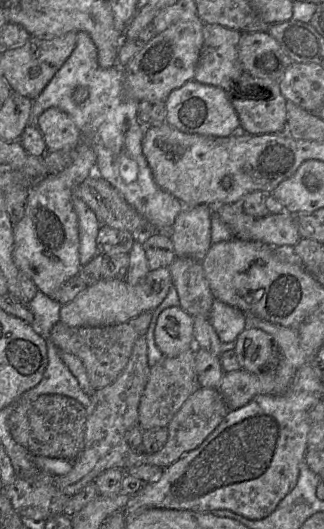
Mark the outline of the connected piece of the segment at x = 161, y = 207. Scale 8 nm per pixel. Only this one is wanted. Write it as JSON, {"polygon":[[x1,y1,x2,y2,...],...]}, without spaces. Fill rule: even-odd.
{"polygon":[[79,31,72,54,34,99,28,125,35,125,37,118,50,107,59,108,67,113,81,135,94,147,96,153,94,174,114,187,155,232,167,232,184,205,162,190,154,181,142,152,142,139,146,126,137,122,138,103,138,100,124,95,122,68,100,67,97,48,92,38,87,32],[78,87,85,87,89,91,88,98,82,103,73,100,73,93]]}

